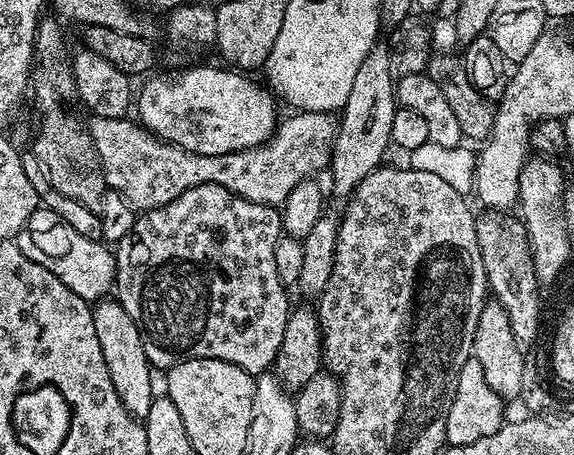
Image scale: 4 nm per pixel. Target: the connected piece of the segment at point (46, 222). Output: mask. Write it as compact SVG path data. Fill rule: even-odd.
M38 207L17 234L16 242L28 259L57 275L70 291L86 302L94 303L105 298L115 284L115 254L103 242L83 238L54 211Z

